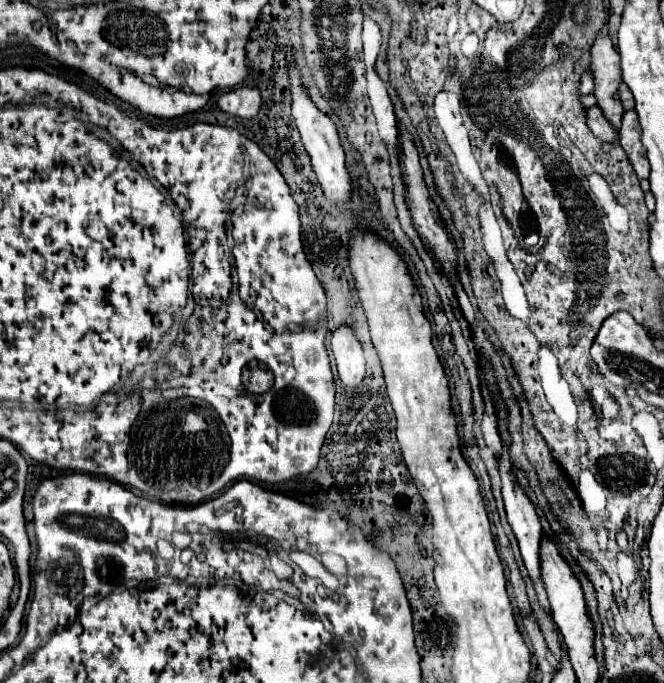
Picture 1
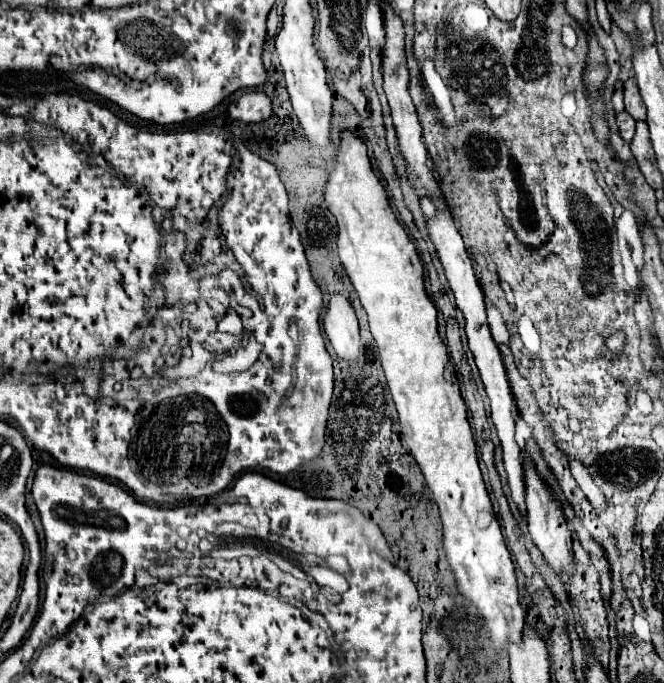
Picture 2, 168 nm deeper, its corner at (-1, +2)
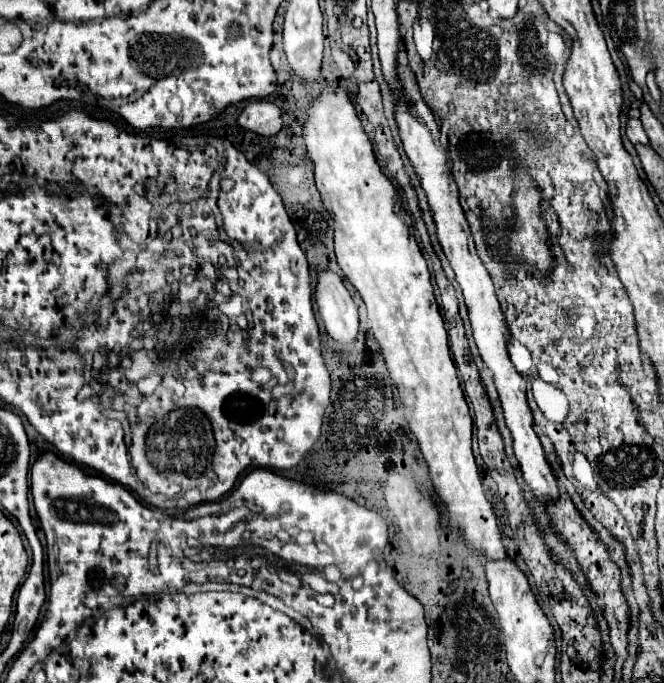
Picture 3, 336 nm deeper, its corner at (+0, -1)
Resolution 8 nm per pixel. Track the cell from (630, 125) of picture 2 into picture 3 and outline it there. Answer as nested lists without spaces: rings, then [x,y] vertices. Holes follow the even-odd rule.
[[[630,118],[630,120],[628,120],[626,136],[628,136],[628,140],[630,140],[632,144],[648,144],[648,136],[644,134],[642,122],[636,120],[636,118]]]

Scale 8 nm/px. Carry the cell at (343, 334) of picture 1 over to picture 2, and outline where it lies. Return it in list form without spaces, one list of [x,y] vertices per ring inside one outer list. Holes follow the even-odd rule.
[[[333,295],[329,309],[323,317],[325,333],[335,349],[335,353],[353,363],[359,357],[359,325],[351,303],[343,295]]]

